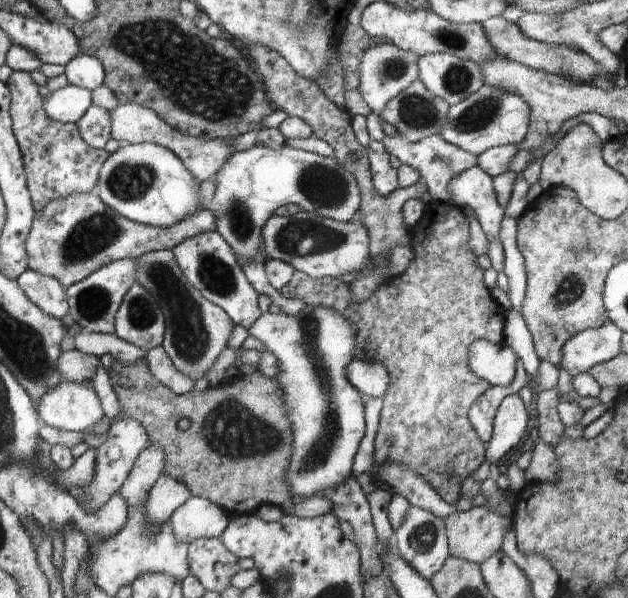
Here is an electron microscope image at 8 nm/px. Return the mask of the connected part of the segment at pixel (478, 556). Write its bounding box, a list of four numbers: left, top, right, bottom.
[443,505,513,564]

